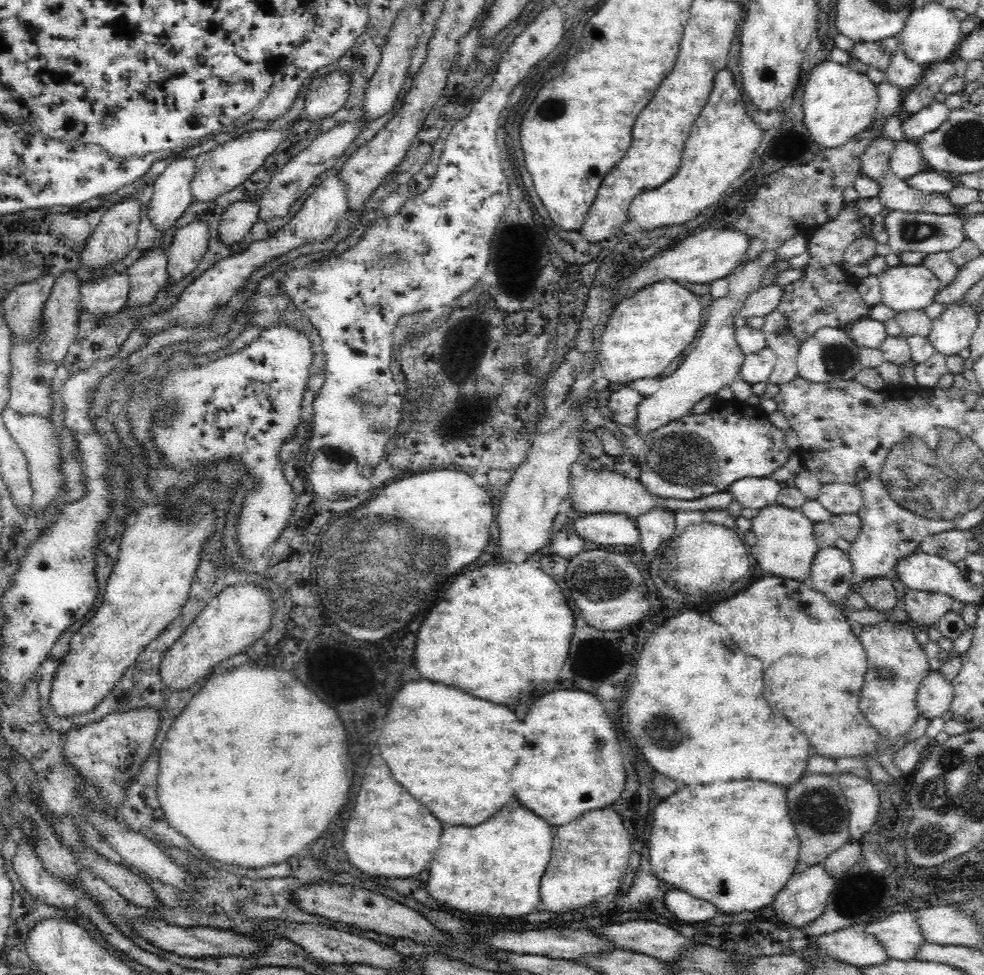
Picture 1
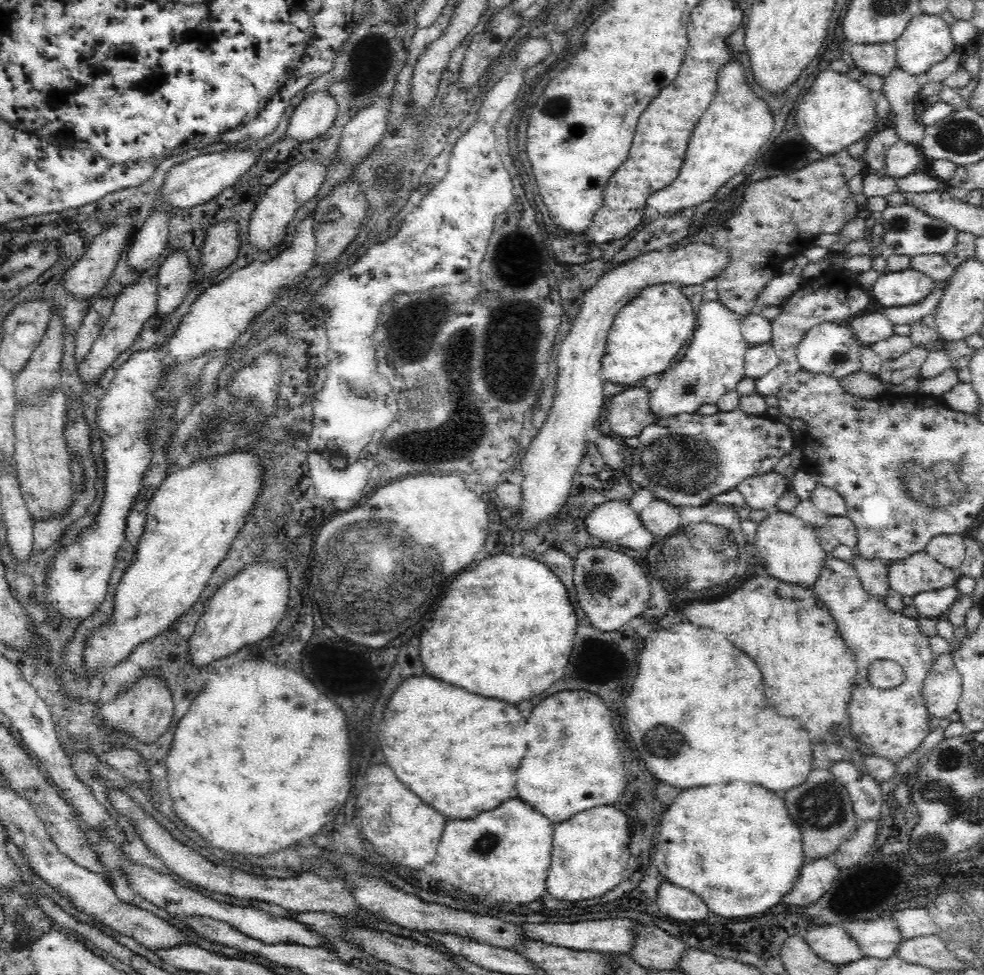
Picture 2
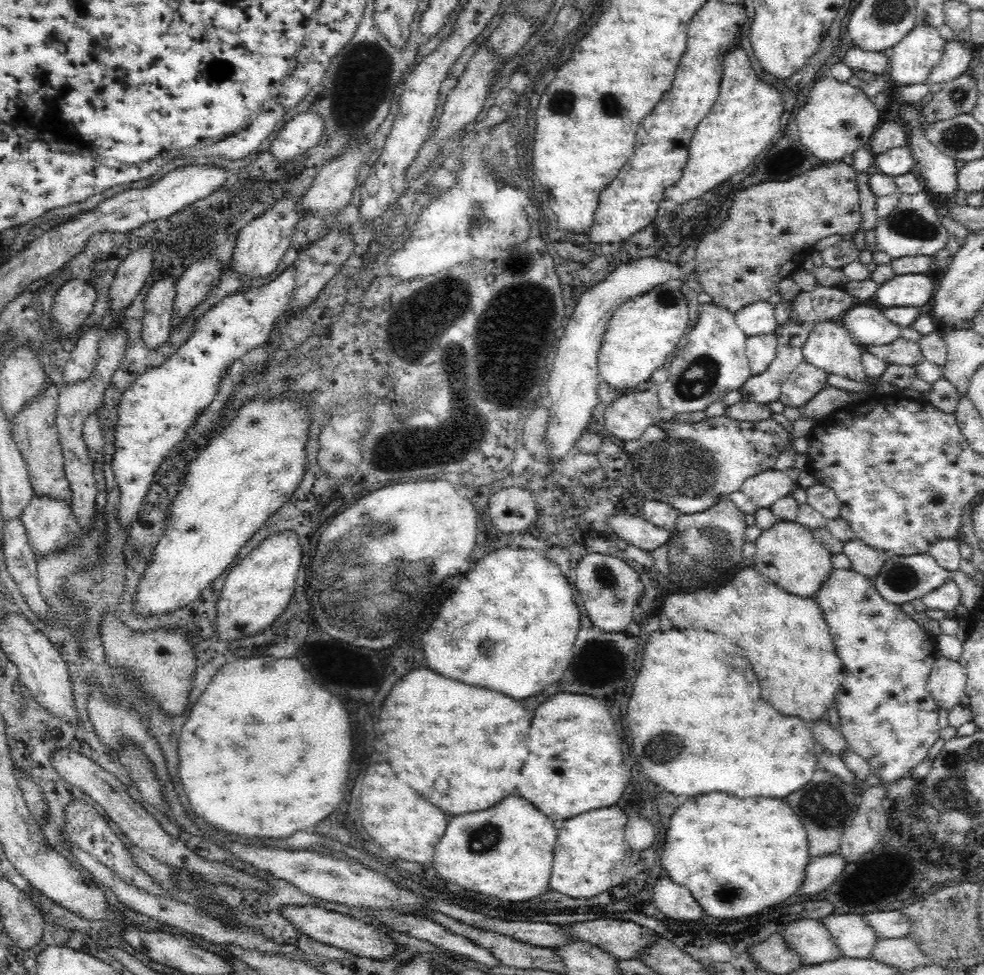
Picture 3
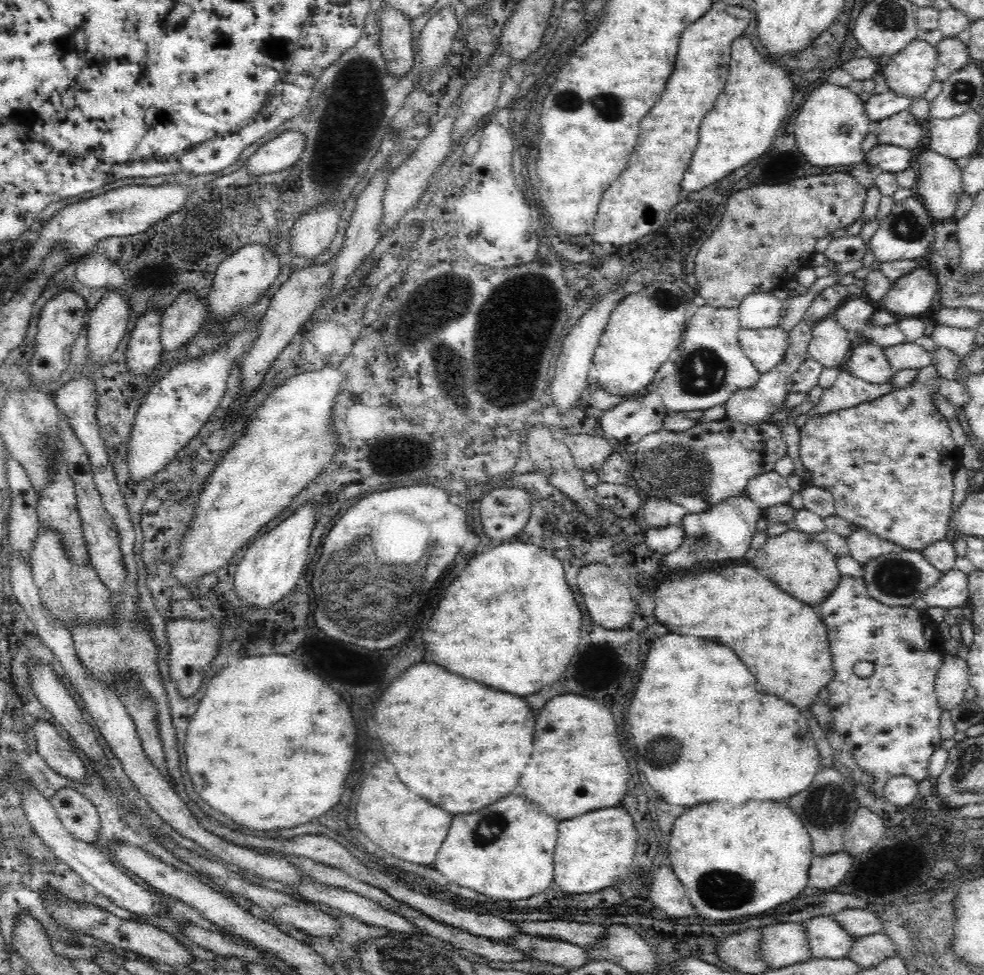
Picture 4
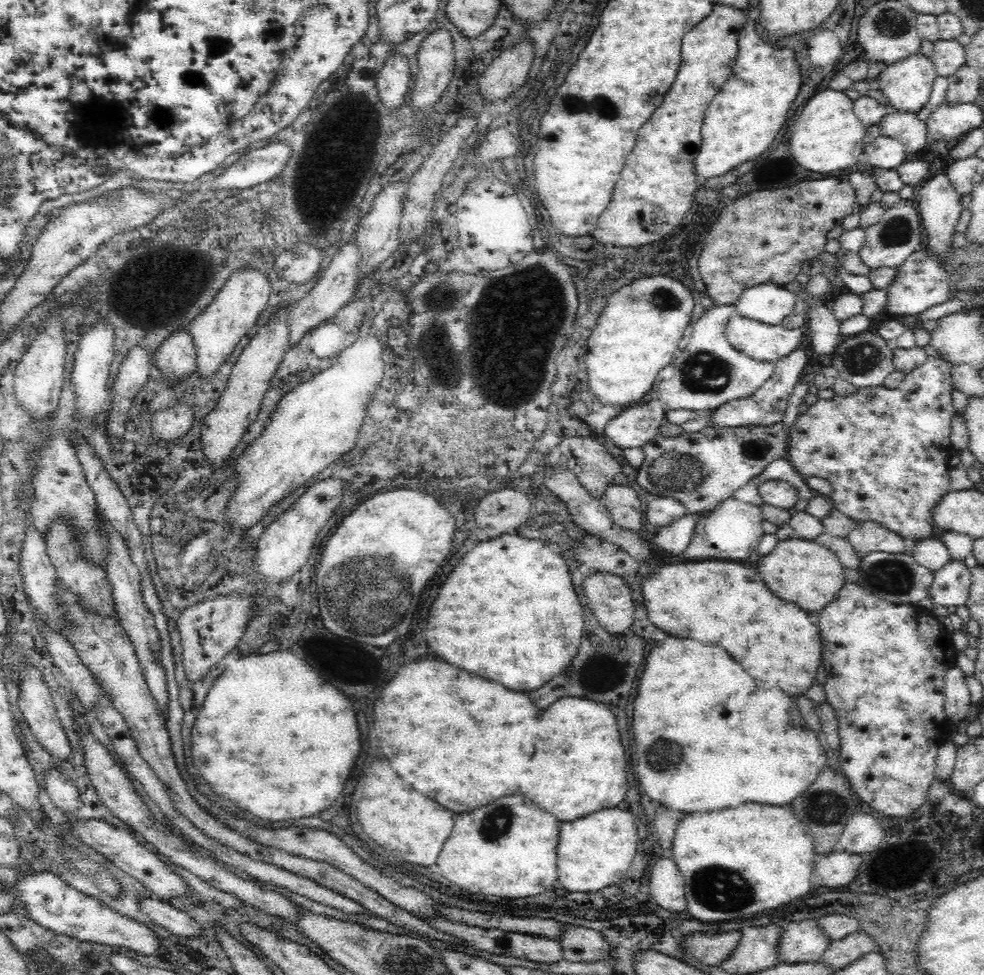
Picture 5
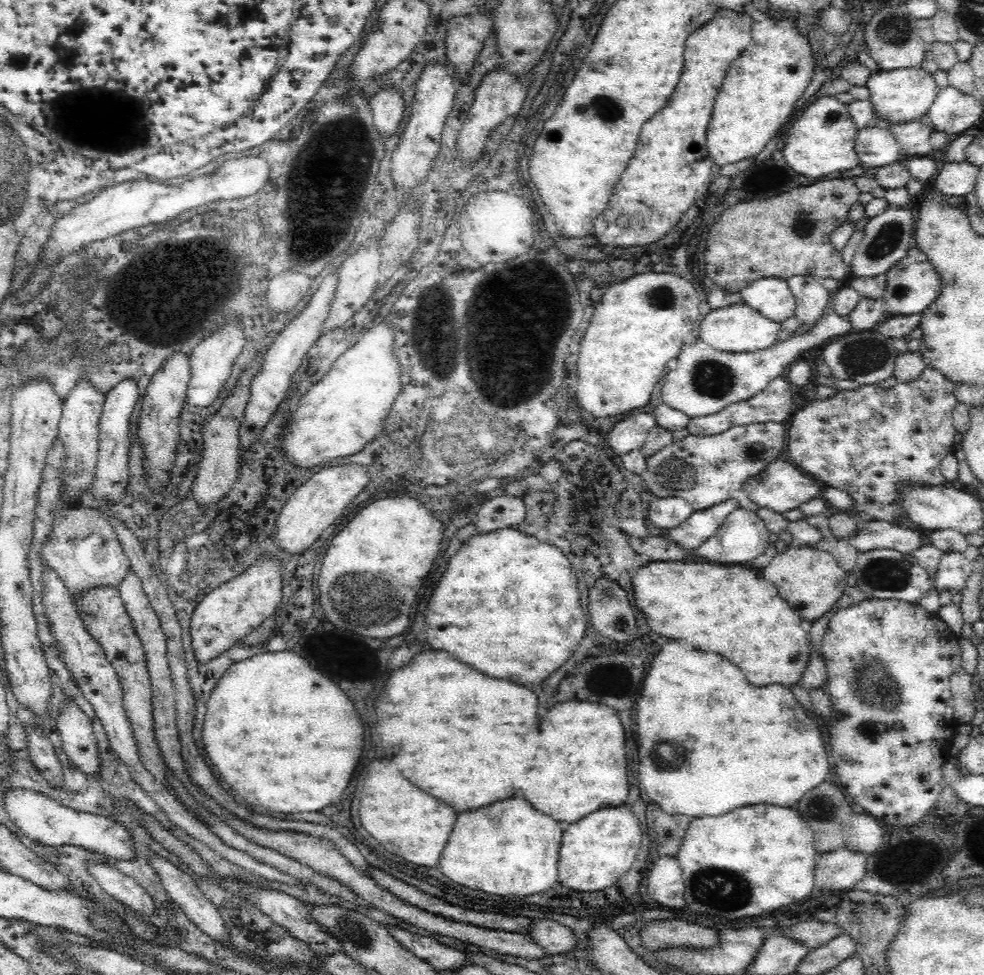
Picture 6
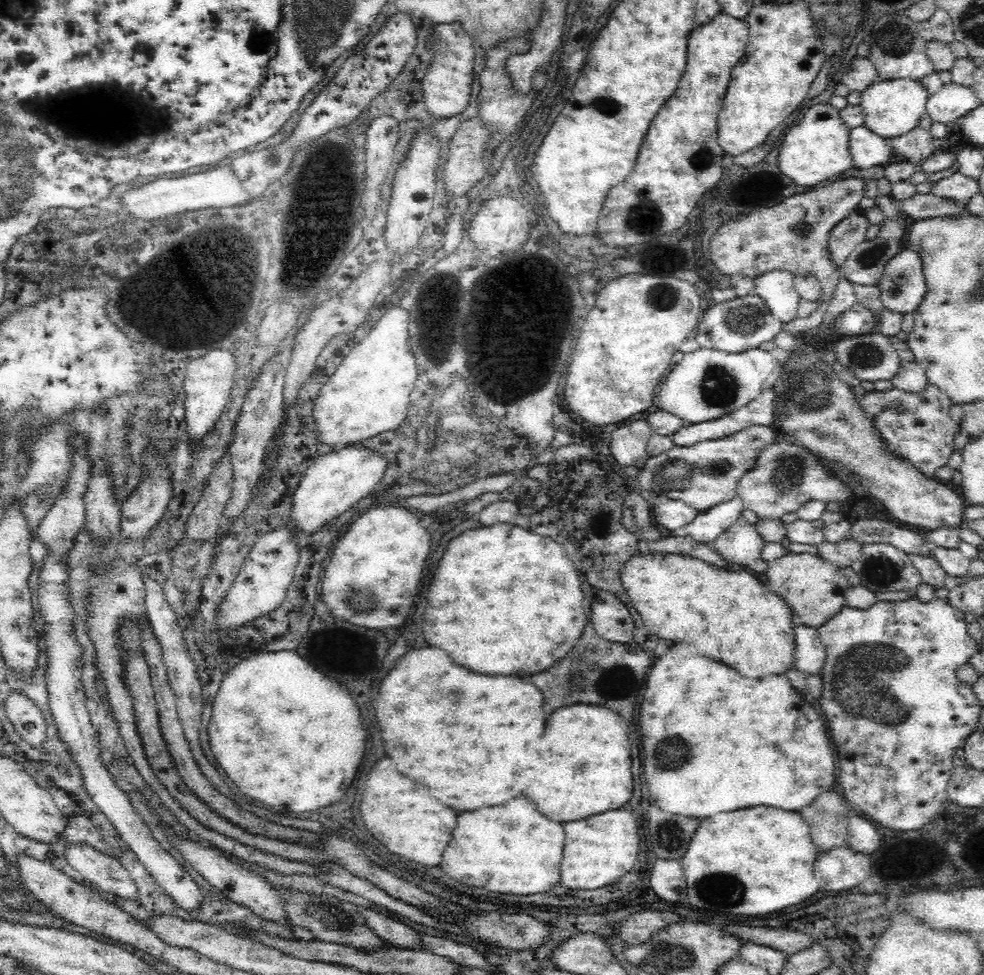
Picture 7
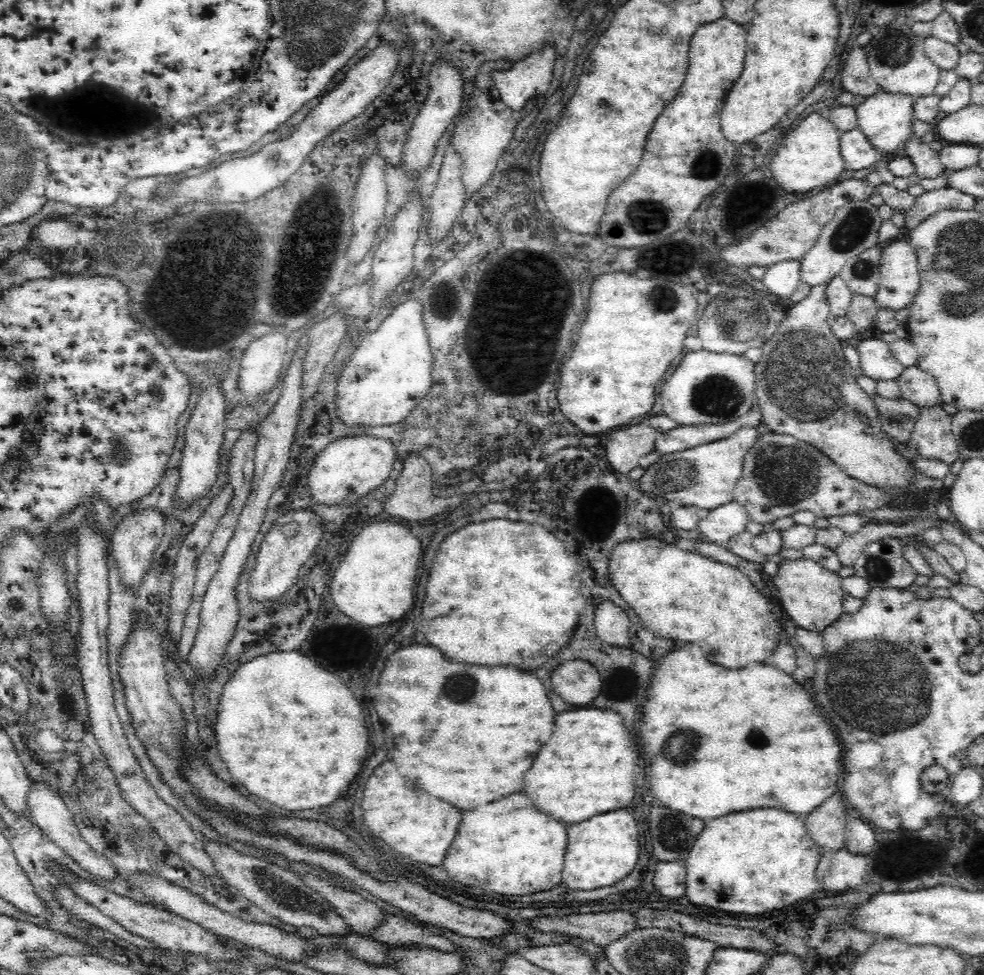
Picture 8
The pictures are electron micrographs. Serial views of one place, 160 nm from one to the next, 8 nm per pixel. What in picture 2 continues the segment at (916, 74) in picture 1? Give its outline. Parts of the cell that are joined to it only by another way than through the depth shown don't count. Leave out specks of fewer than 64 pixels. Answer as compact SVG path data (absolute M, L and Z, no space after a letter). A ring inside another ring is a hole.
M896 66L884 77L882 93L891 109L891 125L897 136L911 146L922 148L925 128L916 120L914 98L922 77L910 75Z

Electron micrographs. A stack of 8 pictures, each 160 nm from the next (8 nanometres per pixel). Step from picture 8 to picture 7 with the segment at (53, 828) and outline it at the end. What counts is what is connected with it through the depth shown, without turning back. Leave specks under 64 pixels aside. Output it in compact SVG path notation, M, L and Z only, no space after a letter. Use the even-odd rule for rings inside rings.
M65 842L64 858L84 879L85 883L120 898L137 898L136 886L130 873L112 856L92 848L86 842Z

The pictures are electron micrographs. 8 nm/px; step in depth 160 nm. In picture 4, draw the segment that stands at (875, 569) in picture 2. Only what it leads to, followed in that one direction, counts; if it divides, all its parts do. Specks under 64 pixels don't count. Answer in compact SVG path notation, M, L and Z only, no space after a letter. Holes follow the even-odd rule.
M854 528L854 530L845 538L849 546L851 557L864 565L870 558L876 558L880 554L888 554L895 544L883 540L867 529Z

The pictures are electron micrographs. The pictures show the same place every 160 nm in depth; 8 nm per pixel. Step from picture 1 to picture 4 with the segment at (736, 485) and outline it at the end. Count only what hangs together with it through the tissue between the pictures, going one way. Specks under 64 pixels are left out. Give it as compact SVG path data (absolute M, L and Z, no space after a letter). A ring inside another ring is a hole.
M772 470L751 478L745 488L745 494L760 509L789 504L793 492L786 483L786 478Z

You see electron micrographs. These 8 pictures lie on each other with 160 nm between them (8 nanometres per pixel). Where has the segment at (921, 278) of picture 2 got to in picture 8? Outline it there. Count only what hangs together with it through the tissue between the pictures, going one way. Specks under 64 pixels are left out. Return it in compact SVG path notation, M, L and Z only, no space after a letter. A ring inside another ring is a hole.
M902 240L881 245L879 287L875 296L880 309L900 310L913 301L920 288L916 249Z

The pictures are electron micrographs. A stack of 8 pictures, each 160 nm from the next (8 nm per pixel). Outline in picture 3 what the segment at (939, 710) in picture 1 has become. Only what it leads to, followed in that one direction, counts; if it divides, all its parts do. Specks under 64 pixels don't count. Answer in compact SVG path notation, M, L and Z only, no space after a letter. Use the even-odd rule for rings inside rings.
M938 655L927 680L927 689L939 708L950 710L964 696L966 681L966 671L959 661Z

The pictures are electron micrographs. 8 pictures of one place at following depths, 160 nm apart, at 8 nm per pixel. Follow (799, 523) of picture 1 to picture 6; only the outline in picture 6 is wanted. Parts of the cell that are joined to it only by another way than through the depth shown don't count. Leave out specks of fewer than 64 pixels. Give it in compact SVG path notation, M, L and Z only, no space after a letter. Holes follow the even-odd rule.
M812 546L789 547L779 552L762 572L782 599L788 601L807 626L822 618L838 601L847 587L846 571L838 566L832 555Z

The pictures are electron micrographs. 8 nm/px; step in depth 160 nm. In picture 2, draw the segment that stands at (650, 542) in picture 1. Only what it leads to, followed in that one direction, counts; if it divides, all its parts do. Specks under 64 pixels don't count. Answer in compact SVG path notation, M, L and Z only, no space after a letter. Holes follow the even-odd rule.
M652 499L652 502L639 512L640 520L656 538L667 537L680 526L681 508L673 507L670 503Z

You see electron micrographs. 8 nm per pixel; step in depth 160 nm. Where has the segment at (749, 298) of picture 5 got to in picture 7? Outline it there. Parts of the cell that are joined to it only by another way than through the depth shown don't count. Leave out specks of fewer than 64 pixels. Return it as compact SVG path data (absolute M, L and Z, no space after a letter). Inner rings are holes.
M774 270L754 279L758 296L782 324L797 317L800 297L795 287L795 275L786 270Z

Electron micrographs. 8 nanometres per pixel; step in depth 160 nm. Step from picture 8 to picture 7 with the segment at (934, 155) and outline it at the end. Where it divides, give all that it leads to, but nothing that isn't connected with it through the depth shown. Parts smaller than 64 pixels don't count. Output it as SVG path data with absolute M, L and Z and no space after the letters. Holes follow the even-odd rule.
M917 126L912 132L889 140L889 145L898 159L910 161L918 169L921 169L921 164L935 152L932 140L933 137L929 131Z

